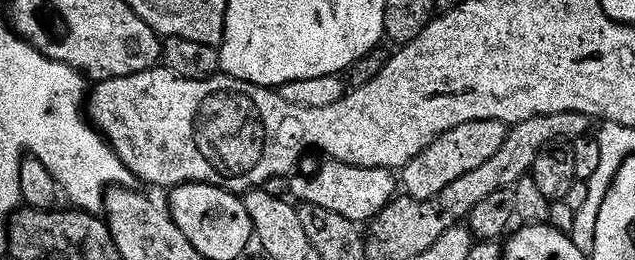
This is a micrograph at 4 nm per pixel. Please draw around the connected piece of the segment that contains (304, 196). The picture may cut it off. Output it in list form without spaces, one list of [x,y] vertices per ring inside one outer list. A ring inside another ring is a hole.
[[[324,161],[324,164],[313,173],[312,179],[297,174],[291,180],[292,191],[300,203],[319,205],[322,209],[330,209],[334,213],[342,213],[351,223],[357,225],[371,224],[386,205],[397,198],[398,179],[386,167],[359,167],[335,161]],[[296,179],[296,180],[295,180]],[[397,187],[397,191],[396,191]]]

